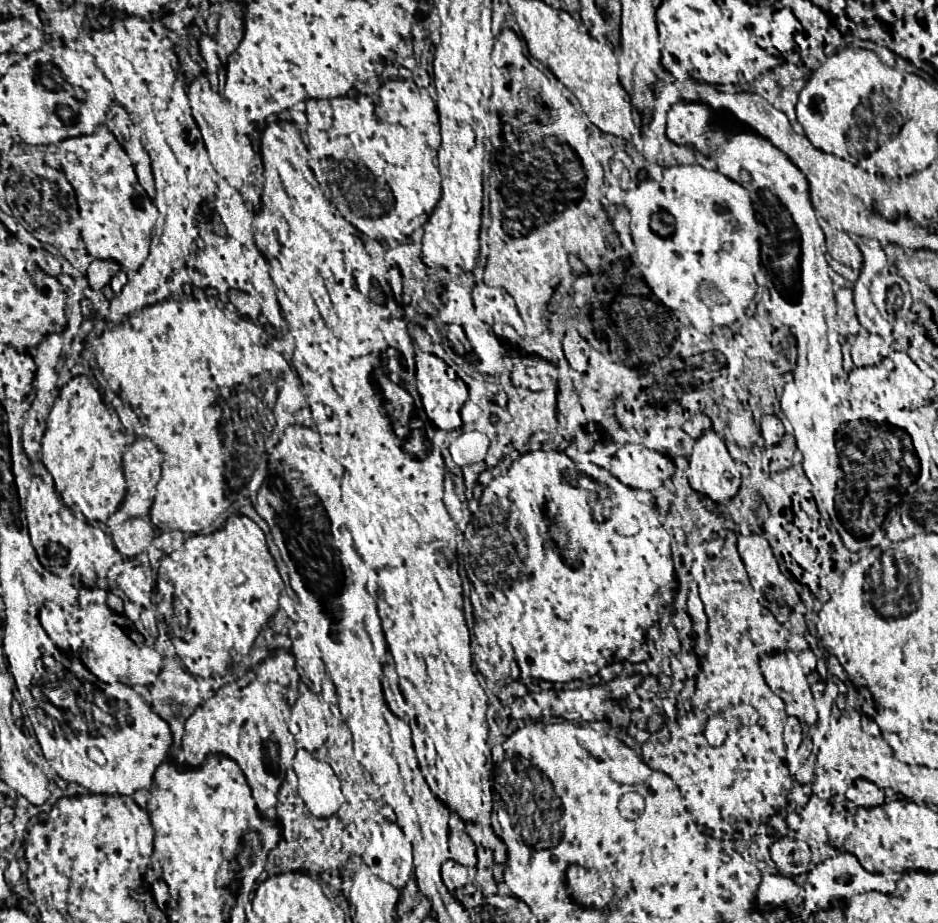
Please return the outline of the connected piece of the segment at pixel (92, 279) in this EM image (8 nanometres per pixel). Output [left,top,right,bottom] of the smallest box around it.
[87,260,121,290]

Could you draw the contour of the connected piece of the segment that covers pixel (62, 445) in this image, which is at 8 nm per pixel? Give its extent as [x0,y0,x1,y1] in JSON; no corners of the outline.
[43,376,125,520]

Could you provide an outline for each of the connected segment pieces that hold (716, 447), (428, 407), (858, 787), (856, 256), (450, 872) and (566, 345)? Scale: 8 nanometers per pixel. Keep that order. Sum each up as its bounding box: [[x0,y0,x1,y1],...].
[[685,430,741,506],[415,354,469,430],[847,778,885,808],[819,218,865,268],[443,860,467,890],[563,332,591,370]]

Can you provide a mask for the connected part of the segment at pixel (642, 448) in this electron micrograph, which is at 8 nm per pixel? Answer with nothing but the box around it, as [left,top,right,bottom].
[593,440,675,490]

